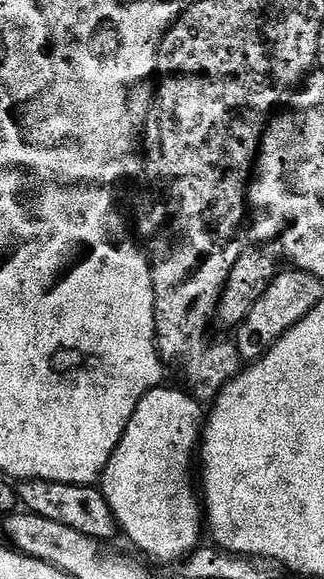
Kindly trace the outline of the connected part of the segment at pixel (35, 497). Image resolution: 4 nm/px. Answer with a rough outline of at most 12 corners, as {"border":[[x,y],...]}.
{"border":[[16,485],[20,507],[98,542],[118,535],[100,487]]}

